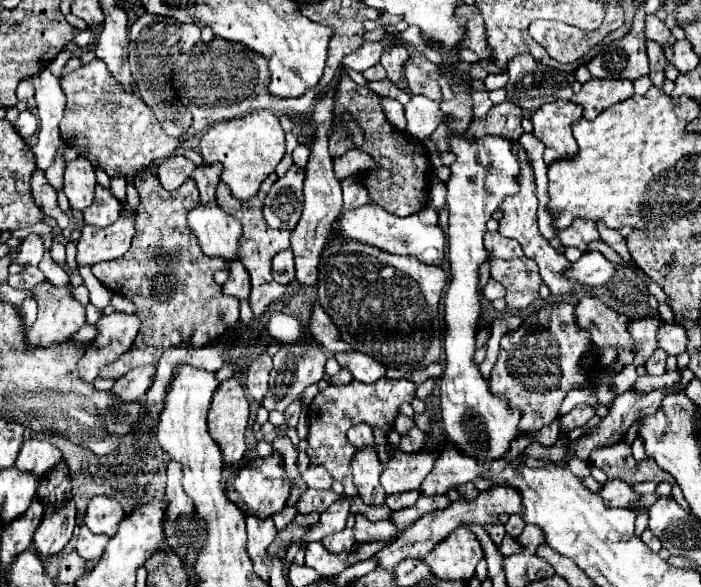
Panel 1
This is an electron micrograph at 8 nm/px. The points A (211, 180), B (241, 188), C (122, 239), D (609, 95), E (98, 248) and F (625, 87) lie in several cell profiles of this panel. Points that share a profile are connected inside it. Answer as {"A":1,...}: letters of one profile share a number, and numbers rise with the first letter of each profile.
{"A":1,"B":2,"C":3,"D":4,"E":3,"F":4}

